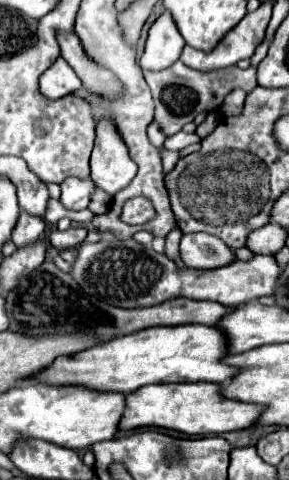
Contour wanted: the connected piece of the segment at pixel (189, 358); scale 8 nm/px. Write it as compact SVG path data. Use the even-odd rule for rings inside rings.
M183 324L183 326L157 326L145 328L133 334L117 336L101 346L91 346L89 350L81 350L81 354L69 354L57 358L53 366L35 374L31 382L45 384L45 386L93 386L93 390L121 390L121 394L135 392L145 384L169 384L169 382L215 382L221 384L233 378L235 370L231 366L221 364L225 356L225 336L215 326L201 326L201 324Z

